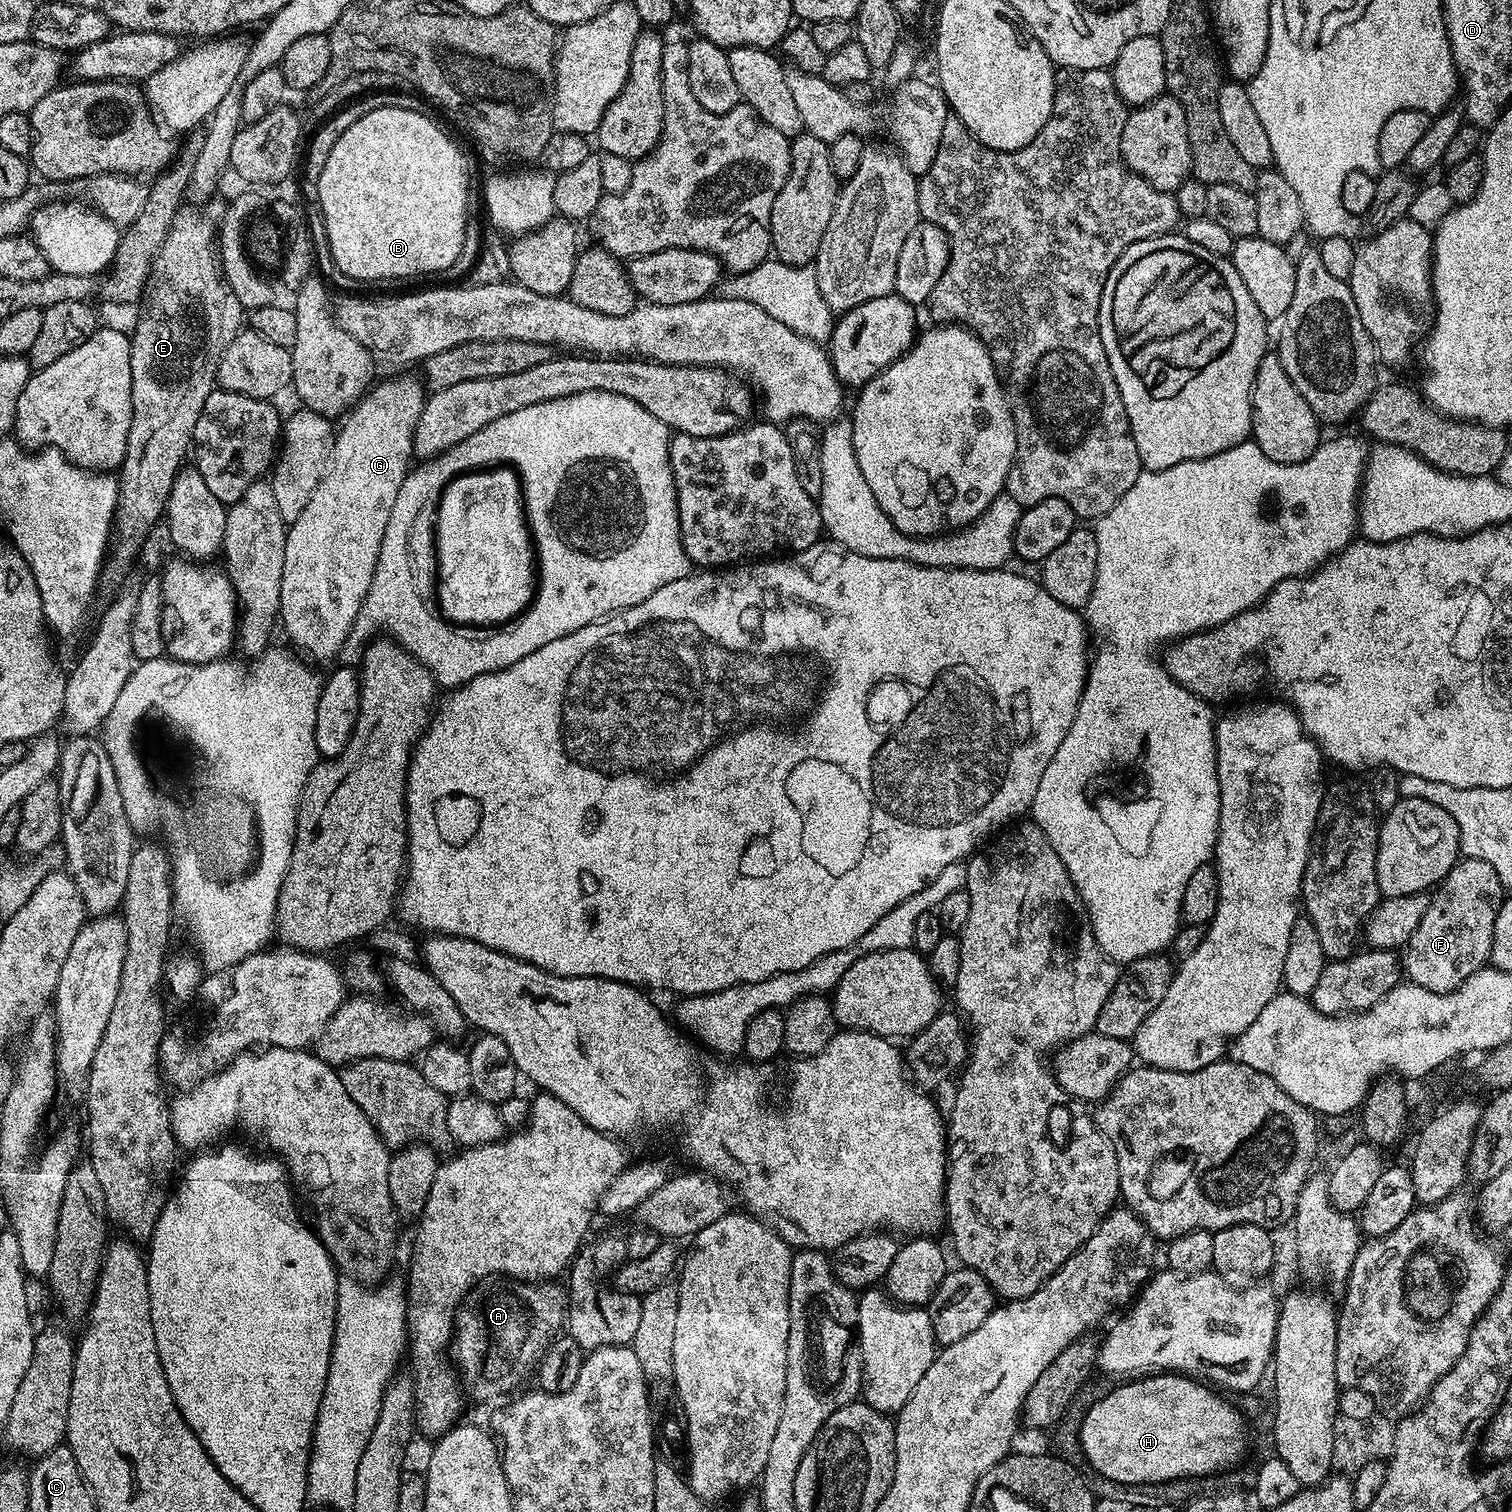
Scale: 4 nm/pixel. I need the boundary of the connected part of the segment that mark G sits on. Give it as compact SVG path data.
M400 376L385 384L377 383L343 417L344 425L341 428L339 425L336 432L332 461L322 482L318 482L314 494L310 494L310 502L306 502L302 514L287 525L278 620L282 628L284 624L284 632L293 644L291 647L305 661L332 660L340 651L345 651L354 618L358 618L358 610L370 590L370 582L378 566L378 554L382 550L382 534L386 534L386 522L390 522L398 490L402 490L402 482L414 464L414 430L426 399L425 385L417 380Z

